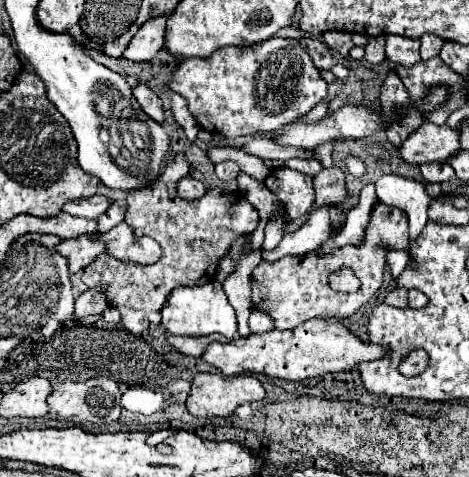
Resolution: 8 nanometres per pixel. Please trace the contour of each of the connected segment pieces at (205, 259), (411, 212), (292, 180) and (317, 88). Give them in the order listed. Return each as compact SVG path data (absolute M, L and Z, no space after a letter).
M176 154L172 162L164 168L160 182L148 190L134 190L128 194L126 224L134 230L136 239L142 236L156 238L162 246L164 256L152 266L142 266L122 262L100 254L82 274L82 282L88 288L98 286L108 304L122 314L122 324L128 332L140 334L150 326L150 314L160 312L168 302L168 296L178 286L200 286L214 280L218 262L232 242L256 228L260 216L252 210L252 204L238 192L226 192L218 187L209 189L205 200L187 201L176 192L178 180L182 180L190 170L184 154Z
M380 176L376 182L376 194L380 198L380 202L392 206L392 208L400 208L410 222L410 240L414 240L424 224L428 222L428 208L434 200L446 200L448 194L440 194L438 198L428 196L426 186L422 182L416 180L408 180L408 178L400 178L400 176Z
M276 168L270 174L270 190L286 204L292 218L302 216L314 204L312 178L292 168Z
M268 38L250 48L226 46L216 50L210 58L188 58L172 72L170 88L186 98L188 110L202 130L228 138L270 134L272 130L306 116L328 94L328 82L320 76L306 46L296 38Z

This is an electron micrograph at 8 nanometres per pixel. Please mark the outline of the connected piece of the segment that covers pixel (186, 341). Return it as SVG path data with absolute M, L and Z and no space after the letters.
M170 336L170 344L182 352L182 354L188 354L188 356L196 356L200 358L206 350L206 346L210 342L214 342L216 338L214 336L206 336L206 338L180 338L180 336Z

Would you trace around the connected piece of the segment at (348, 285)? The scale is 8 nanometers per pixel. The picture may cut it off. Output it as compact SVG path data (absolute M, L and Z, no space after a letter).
M338 268L328 276L328 282L330 282L330 288L338 292L356 292L360 288L360 280L350 268Z

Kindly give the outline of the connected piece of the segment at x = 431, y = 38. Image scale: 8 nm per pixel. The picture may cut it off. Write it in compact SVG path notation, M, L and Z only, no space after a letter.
M424 34L424 36L420 38L420 42L422 42L420 54L422 54L424 60L428 60L428 58L432 58L432 56L438 56L440 48L444 46L444 40L442 40L440 36L434 36L434 34Z

